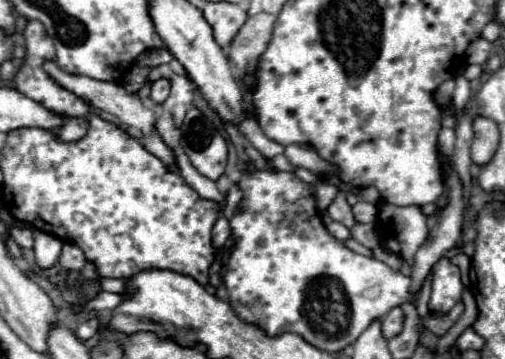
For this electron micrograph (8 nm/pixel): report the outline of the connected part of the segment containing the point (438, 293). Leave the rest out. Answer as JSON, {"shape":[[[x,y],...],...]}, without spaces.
{"shape":[[[441,257],[429,273],[431,279],[431,299],[429,299],[429,311],[431,313],[449,313],[455,303],[461,301],[463,283],[461,283],[461,271],[457,265],[453,265],[447,257]]]}

